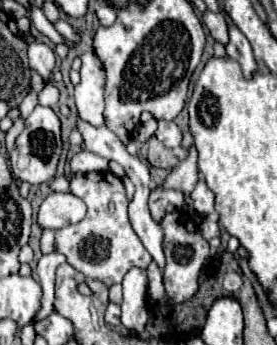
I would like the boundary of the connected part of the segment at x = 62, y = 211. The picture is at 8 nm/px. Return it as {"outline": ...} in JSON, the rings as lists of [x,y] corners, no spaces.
{"outline":[[[51,192],[39,206],[39,216],[37,222],[41,228],[63,228],[67,224],[77,224],[79,220],[85,218],[87,206],[81,198],[73,196],[71,192],[59,194]]]}

